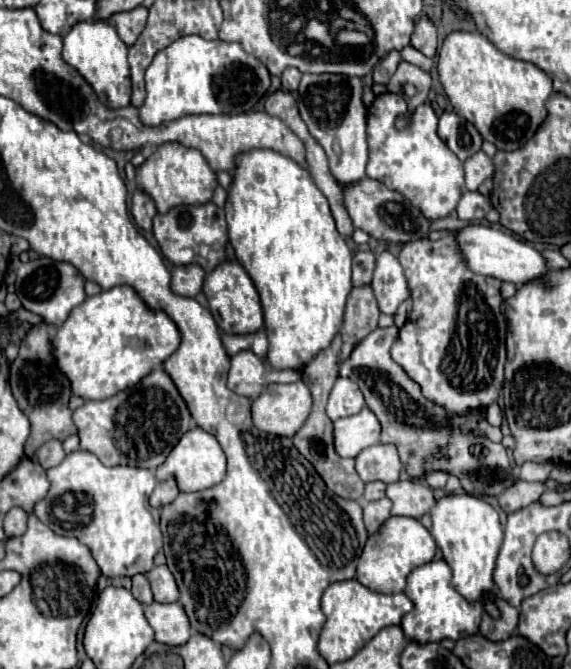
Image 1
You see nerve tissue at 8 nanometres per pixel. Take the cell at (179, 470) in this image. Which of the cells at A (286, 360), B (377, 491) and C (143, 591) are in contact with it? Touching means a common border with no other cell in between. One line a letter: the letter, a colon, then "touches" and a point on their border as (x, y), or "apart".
A: apart
B: apart
C: apart

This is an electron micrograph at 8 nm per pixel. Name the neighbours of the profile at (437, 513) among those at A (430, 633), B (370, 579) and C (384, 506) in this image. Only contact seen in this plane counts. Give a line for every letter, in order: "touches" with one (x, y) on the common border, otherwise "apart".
A: touches (454, 585)
B: touches (433, 539)
C: apart

